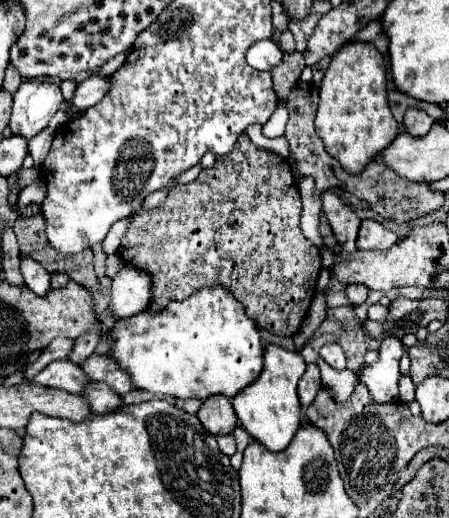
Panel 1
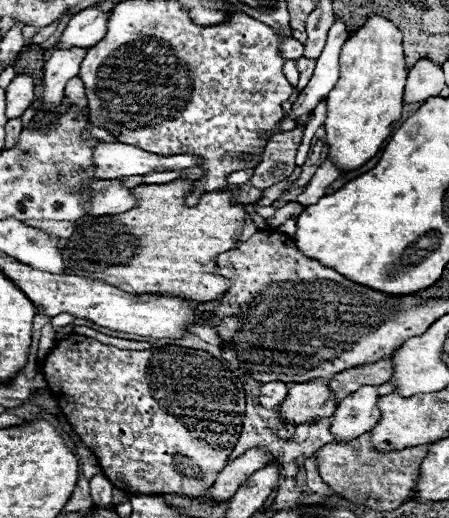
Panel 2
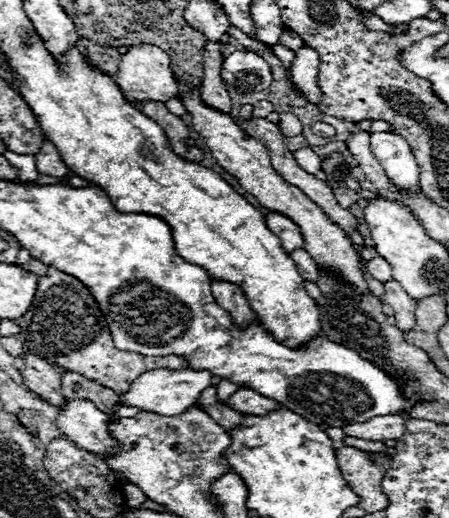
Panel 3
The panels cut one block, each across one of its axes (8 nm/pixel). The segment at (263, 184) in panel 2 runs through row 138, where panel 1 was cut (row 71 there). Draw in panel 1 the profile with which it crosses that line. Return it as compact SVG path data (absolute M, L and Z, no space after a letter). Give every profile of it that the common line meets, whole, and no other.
M283 52L282 62L276 66L276 70L270 72L272 82L274 82L274 90L276 90L276 96L280 102L288 100L288 94L290 94L292 86L298 82L305 66L304 56L301 52Z

